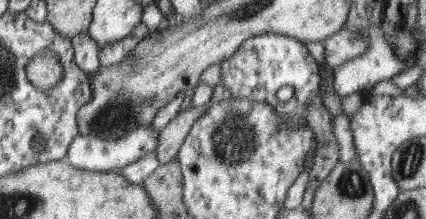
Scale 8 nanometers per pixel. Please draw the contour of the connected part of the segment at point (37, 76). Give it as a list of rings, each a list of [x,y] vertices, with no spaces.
[[[47,49],[27,63],[26,73],[31,84],[35,84],[39,90],[49,92],[49,88],[53,88],[63,78],[63,67],[54,49]]]

